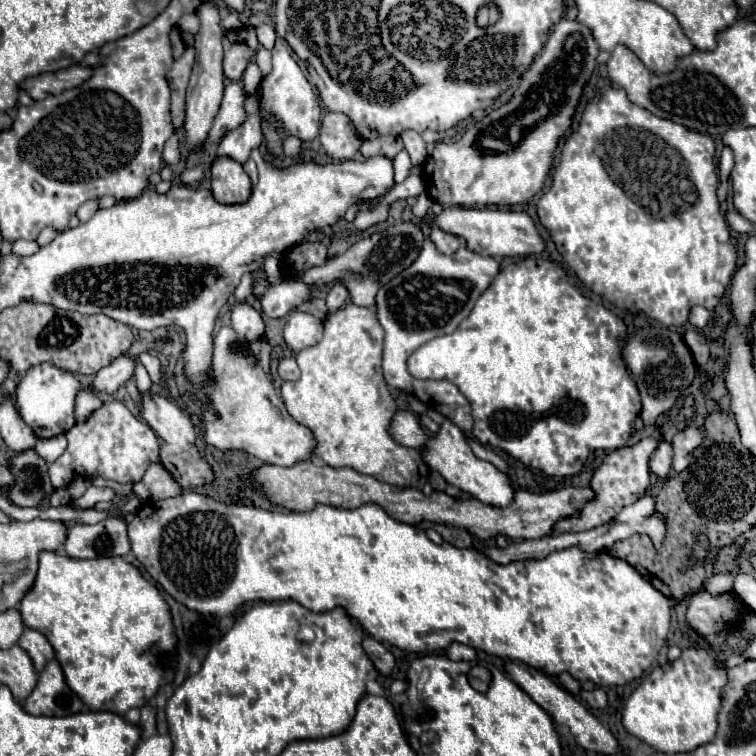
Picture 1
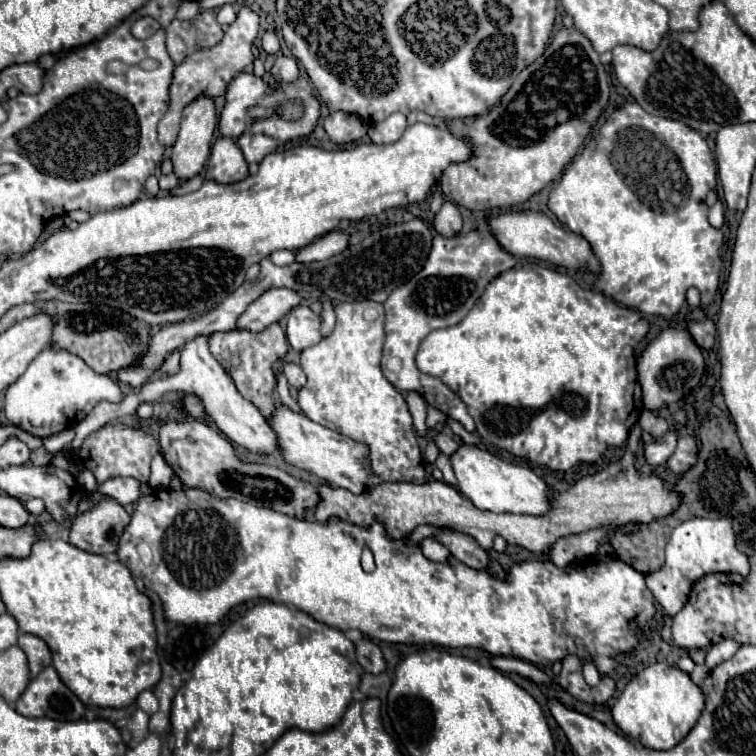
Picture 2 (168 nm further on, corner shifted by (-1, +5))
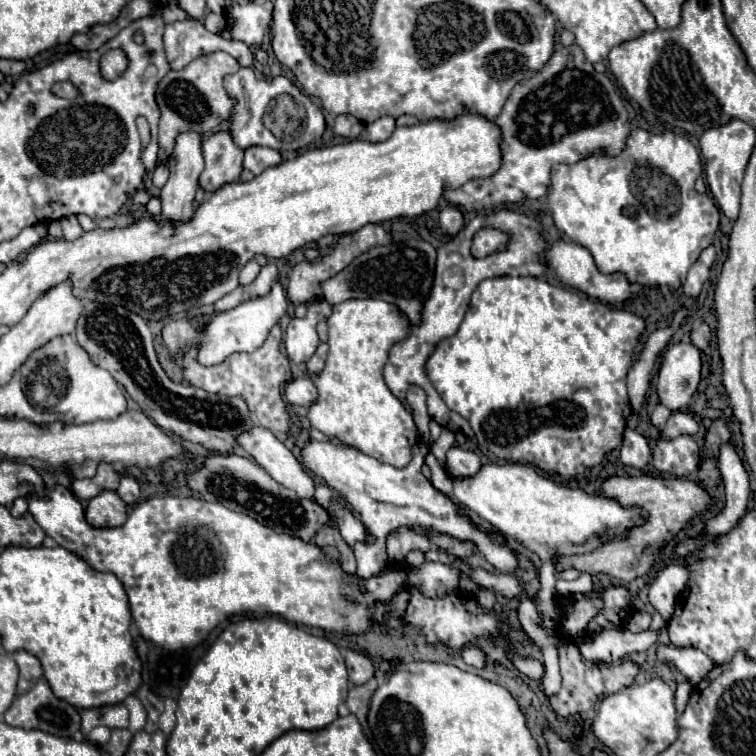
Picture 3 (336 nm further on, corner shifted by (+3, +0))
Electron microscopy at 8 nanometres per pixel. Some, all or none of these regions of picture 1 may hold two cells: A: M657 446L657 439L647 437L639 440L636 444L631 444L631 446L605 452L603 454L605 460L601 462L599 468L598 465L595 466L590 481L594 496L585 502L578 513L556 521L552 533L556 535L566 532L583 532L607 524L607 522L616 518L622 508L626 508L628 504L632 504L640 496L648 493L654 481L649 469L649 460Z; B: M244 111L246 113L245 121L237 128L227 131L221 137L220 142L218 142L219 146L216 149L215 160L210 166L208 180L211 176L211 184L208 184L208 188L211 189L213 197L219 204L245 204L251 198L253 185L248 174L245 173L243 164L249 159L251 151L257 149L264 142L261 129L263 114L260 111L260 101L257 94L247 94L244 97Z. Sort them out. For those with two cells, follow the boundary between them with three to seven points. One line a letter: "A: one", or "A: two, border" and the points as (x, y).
A: one
B: two, border (215, 159), (221, 156), (231, 157), (242, 165)

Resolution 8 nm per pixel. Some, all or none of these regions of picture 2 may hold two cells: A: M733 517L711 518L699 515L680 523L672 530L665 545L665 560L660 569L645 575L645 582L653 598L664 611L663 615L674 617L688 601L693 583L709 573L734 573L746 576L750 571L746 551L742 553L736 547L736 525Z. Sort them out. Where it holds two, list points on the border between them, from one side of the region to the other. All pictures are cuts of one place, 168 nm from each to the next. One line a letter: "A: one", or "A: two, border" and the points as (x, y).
A: one

